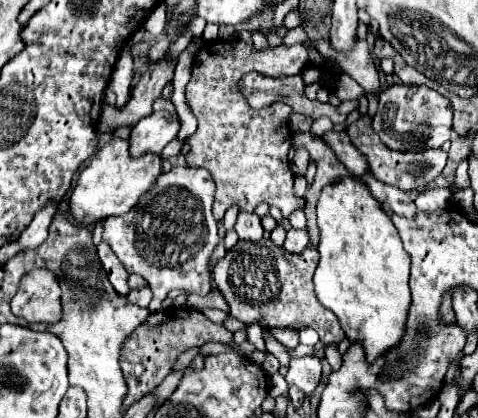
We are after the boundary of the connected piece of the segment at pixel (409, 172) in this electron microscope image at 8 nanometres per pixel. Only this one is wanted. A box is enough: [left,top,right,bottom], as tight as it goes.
[348,116,446,190]

